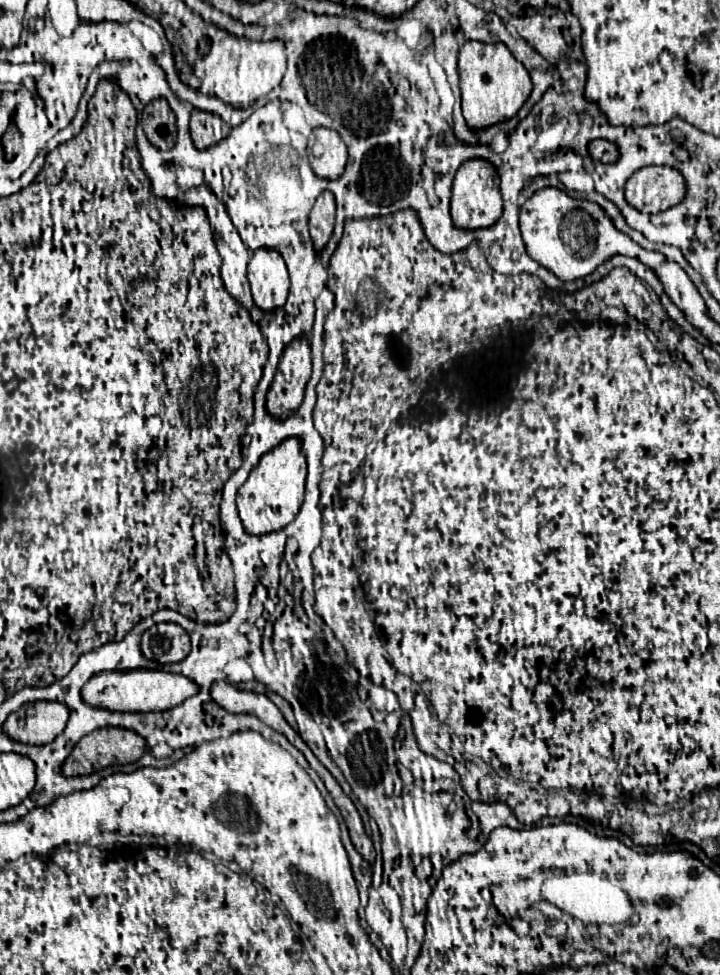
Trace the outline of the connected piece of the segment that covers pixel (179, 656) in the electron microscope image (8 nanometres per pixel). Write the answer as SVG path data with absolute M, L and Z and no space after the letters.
M158 624L144 632L142 654L156 664L174 664L188 656L190 638L178 624Z

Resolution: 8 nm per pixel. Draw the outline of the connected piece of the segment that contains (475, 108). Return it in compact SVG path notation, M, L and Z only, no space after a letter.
M474 40L464 42L458 54L458 72L462 90L462 114L468 128L474 132L514 118L532 92L532 82L526 68L510 54L504 44L484 44Z

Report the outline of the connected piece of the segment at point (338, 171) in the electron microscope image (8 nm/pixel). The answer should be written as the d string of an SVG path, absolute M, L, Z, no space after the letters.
M316 128L308 138L308 158L318 178L338 180L344 174L348 152L336 130Z

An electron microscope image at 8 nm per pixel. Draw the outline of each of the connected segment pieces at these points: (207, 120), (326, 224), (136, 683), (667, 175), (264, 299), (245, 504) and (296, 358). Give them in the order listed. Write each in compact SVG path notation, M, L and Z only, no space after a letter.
M192 110L190 134L192 134L192 142L198 150L216 146L218 142L222 142L224 138L230 136L230 130L232 128L226 122L222 122L218 116L214 116L210 112L202 112L202 110Z
M324 192L324 194L320 194L320 198L316 200L316 204L310 212L310 236L312 236L316 252L320 252L332 238L334 220L336 220L334 196L330 192Z
M128 670L128 672L102 672L92 676L82 688L82 700L88 706L104 708L110 712L162 712L182 704L196 694L198 686L186 676L170 674L164 670Z
M646 166L628 178L624 194L638 212L658 214L684 198L686 184L682 174L670 166Z
M256 250L248 264L248 282L252 298L262 312L282 308L288 298L288 270L278 252Z
M298 438L284 440L278 448L262 456L260 464L250 472L248 480L242 484L236 496L238 514L248 534L264 536L268 532L278 532L288 526L304 500L304 482L306 482L306 458L302 456Z
M298 338L286 346L266 396L266 408L276 420L286 420L302 404L310 370L310 344L306 338Z

